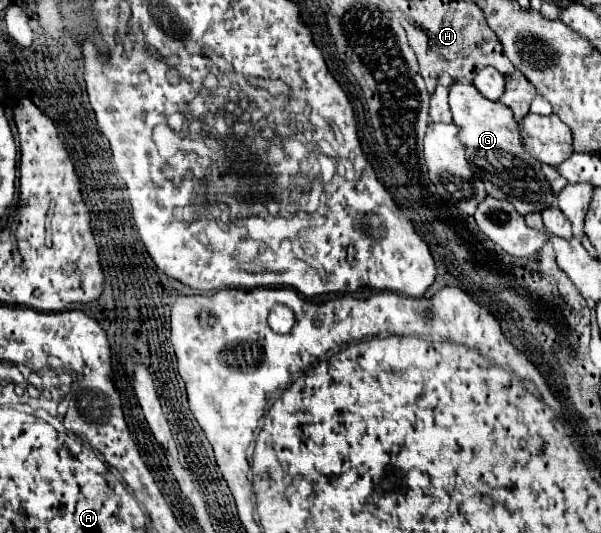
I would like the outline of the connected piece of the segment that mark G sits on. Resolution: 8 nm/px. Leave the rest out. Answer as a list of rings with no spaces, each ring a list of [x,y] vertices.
[[[452,83],[448,87],[448,103],[452,119],[460,127],[460,141],[466,147],[466,161],[472,173],[484,181],[490,197],[510,201],[522,215],[530,211],[544,211],[552,205],[554,197],[546,177],[540,173],[540,161],[522,149],[520,125],[514,121],[512,111],[500,101],[480,97],[472,83]]]

